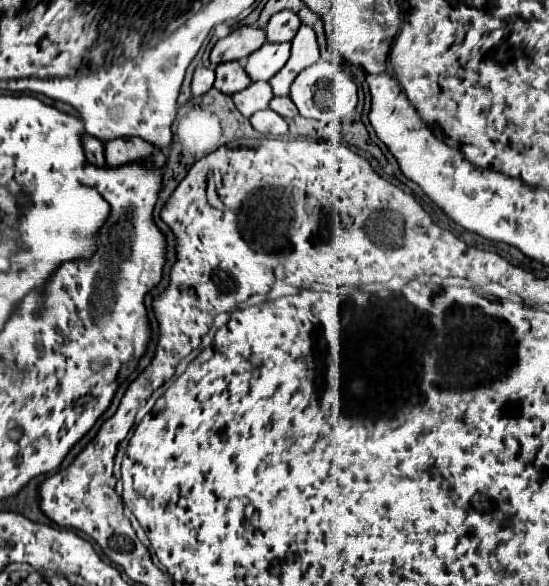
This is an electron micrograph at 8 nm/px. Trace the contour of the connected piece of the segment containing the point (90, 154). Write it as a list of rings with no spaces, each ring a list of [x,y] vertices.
[[[84,136],[84,152],[86,152],[86,158],[92,166],[98,166],[98,168],[104,168],[106,162],[104,162],[104,144],[98,140],[98,138],[92,138],[92,136]]]

